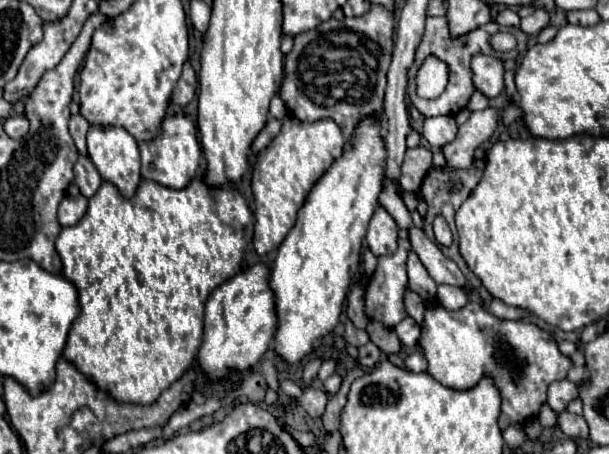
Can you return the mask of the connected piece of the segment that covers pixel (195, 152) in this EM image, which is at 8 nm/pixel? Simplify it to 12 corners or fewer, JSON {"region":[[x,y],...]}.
{"region":[[191,115],[139,141],[143,179],[187,187],[201,145]]}

